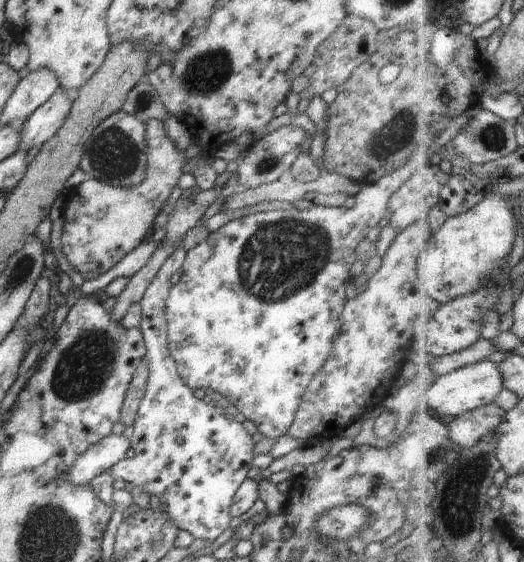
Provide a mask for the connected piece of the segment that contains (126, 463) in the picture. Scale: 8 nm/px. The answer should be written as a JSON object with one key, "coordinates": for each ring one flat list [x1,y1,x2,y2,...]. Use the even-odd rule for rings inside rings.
{"coordinates":[[181,247,170,255,159,268,157,275,147,286,139,303,141,306,140,330,143,334,149,368,146,392,138,407,138,416,134,423,134,433,130,437,131,457,118,461,109,471,114,479,123,479,135,488,144,490,157,497,163,504,166,514,179,530,189,531,199,539,216,539,229,527,231,516,229,508,234,500,237,488,248,477,256,453,253,450,253,436,235,420,235,416,216,404,207,404,197,398,192,389,179,377,175,360,172,359,167,339,165,302,171,284,169,279,183,265,186,253]]}

